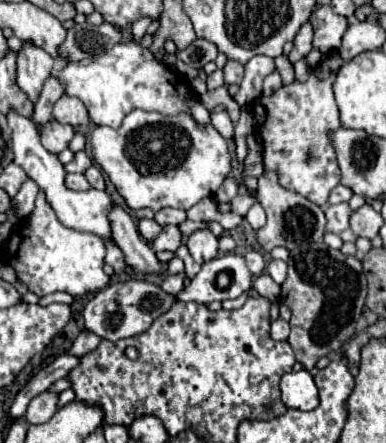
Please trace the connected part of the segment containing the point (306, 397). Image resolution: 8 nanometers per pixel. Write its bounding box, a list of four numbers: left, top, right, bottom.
[281,371,319,411]

